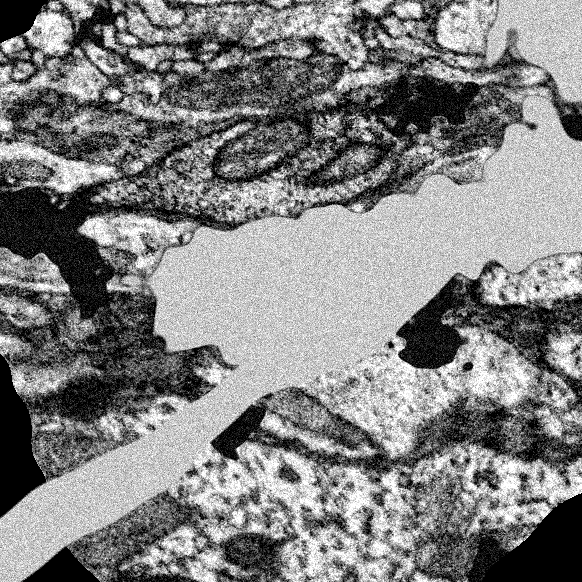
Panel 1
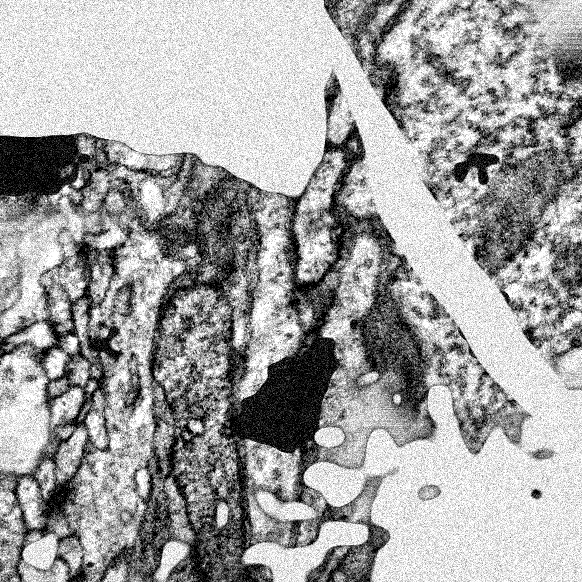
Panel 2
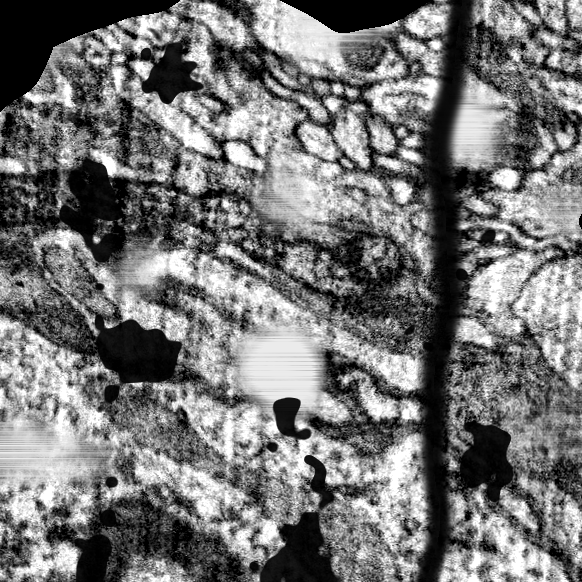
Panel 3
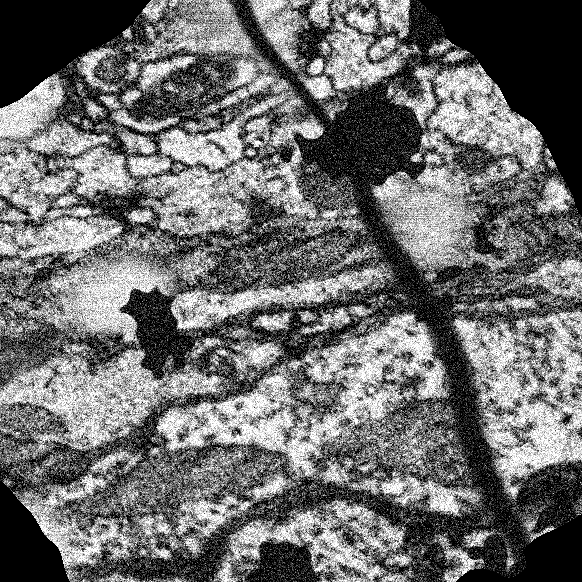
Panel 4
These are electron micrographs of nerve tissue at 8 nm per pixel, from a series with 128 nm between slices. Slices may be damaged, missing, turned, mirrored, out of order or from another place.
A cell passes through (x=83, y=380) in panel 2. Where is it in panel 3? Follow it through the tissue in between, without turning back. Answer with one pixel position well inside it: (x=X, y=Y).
(x=383, y=141)

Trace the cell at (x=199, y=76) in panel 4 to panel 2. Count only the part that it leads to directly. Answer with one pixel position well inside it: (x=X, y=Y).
(x=40, y=249)

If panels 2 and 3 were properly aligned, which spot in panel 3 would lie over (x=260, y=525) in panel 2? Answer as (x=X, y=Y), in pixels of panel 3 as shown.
(x=143, y=253)

